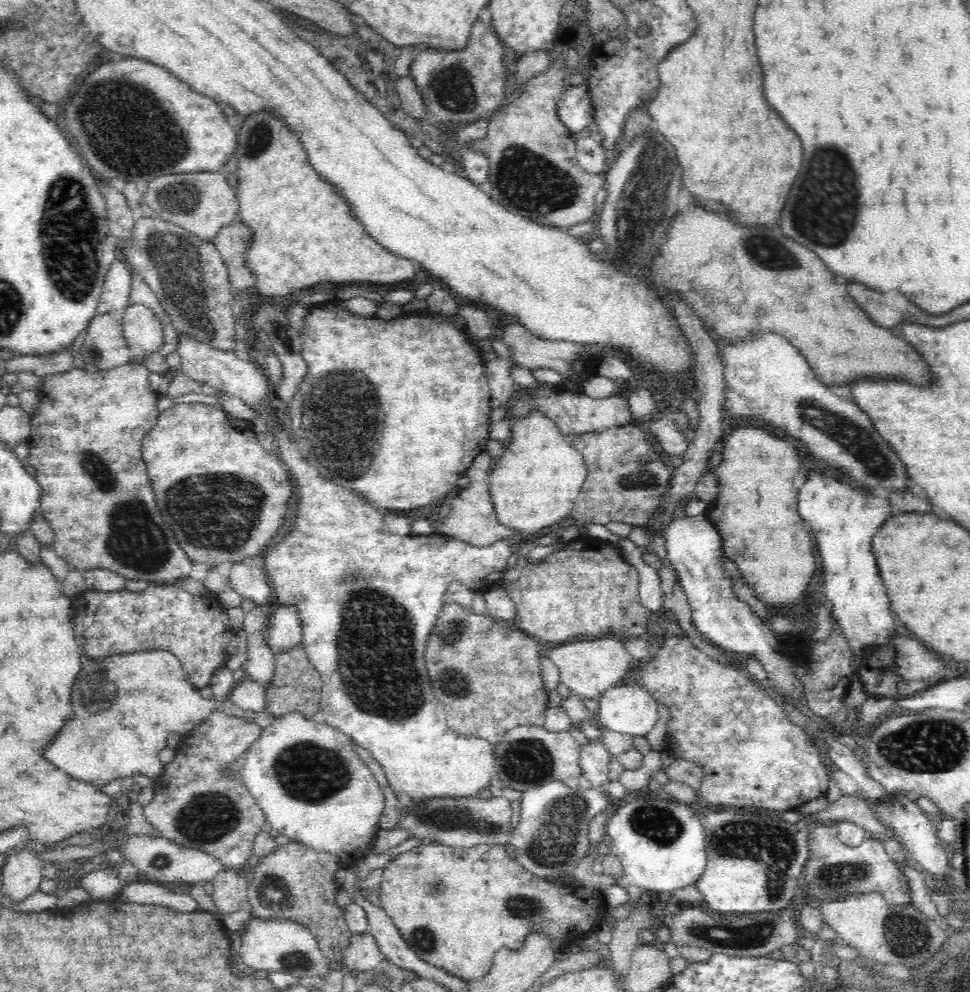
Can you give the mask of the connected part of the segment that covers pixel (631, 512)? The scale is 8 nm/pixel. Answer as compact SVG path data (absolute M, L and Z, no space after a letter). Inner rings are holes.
M634 423L607 430L574 434L572 445L584 458L587 478L569 516L577 527L585 523L625 522L646 527L669 492L673 473L650 444L648 434Z

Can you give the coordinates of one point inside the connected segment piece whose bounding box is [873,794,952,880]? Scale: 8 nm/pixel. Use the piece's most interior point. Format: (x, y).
(903, 817)

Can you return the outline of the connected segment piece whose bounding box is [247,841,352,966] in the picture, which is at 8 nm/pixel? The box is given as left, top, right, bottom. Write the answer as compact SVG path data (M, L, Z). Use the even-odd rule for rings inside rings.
M290 841L260 858L247 890L253 918L284 918L301 923L317 936L322 953L334 966L343 963L344 950L348 948L352 934L344 917L344 908L336 905L340 886L335 876L339 862L335 854L322 853L304 843Z

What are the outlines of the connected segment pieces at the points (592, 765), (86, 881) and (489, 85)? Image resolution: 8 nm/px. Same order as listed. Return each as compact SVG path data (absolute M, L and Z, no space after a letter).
M590 739L583 744L580 752L580 768L582 776L595 789L604 789L608 784L608 768L610 768L610 751L604 745L603 739Z
M104 865L100 869L86 869L78 874L78 885L82 886L91 900L110 899L119 893L127 883L118 877L117 867Z
M474 21L469 41L457 51L423 48L413 60L410 76L422 95L430 118L438 123L469 122L488 117L507 102L507 48L492 25Z

